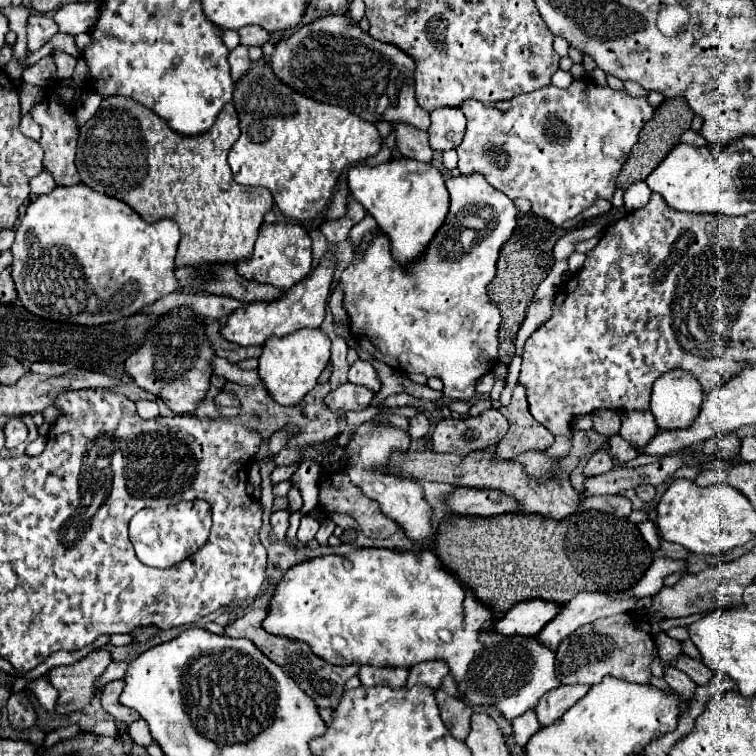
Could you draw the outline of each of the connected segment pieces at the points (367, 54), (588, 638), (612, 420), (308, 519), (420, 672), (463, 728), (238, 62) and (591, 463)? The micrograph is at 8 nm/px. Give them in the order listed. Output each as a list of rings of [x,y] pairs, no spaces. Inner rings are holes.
[[[326,16],[296,28],[290,38],[276,44],[270,64],[276,78],[302,96],[348,108],[368,122],[404,120],[420,130],[430,128],[430,114],[416,104],[408,78],[416,68],[414,60],[396,46],[372,40],[356,24],[348,24],[346,16]],[[366,64],[372,66],[366,70]]]
[[[616,614],[610,618],[594,620],[592,624],[578,628],[568,636],[556,652],[556,676],[562,684],[598,684],[604,676],[614,676],[626,682],[650,682],[650,660],[652,660],[654,640],[650,634],[636,630],[636,618],[626,614]]]
[[[616,410],[594,412],[592,422],[594,422],[594,430],[598,434],[604,434],[604,436],[618,434],[618,430],[620,430],[620,412],[616,412]]]
[[[304,514],[304,516],[302,516],[302,520],[300,520],[298,540],[300,540],[300,542],[304,542],[304,544],[306,544],[306,542],[310,542],[310,540],[316,536],[318,528],[320,528],[320,522],[318,522],[316,518],[312,518],[312,516]]]
[[[432,660],[432,662],[420,662],[410,668],[408,684],[406,688],[412,688],[414,684],[428,684],[430,688],[438,690],[442,678],[448,674],[448,664],[444,660]]]
[[[442,690],[436,692],[436,702],[438,702],[438,708],[440,708],[442,722],[444,722],[444,726],[450,730],[450,734],[452,734],[456,740],[466,740],[468,728],[470,728],[472,710],[470,710],[460,698],[448,696],[448,694],[442,692]]]
[[[242,44],[236,46],[230,56],[228,56],[228,62],[230,62],[230,74],[232,74],[232,80],[236,82],[240,76],[244,76],[252,64],[252,60],[248,58],[248,48],[244,48]]]
[[[604,444],[584,466],[584,476],[598,476],[598,474],[604,474],[608,470],[612,470],[612,460],[610,456],[604,452],[608,448],[608,444]]]

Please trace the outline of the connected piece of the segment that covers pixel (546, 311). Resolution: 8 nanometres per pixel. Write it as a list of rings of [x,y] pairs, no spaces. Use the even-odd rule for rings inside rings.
[[[542,298],[538,302],[534,302],[530,308],[528,308],[528,314],[526,314],[526,320],[522,322],[520,330],[518,330],[518,338],[516,338],[516,354],[522,354],[522,348],[528,340],[528,336],[540,328],[548,316],[552,316],[552,298]]]

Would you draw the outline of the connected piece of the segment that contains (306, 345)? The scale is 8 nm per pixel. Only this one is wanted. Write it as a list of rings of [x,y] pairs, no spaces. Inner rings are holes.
[[[300,330],[284,340],[268,340],[264,344],[258,376],[270,398],[282,406],[294,406],[318,384],[318,376],[330,360],[330,338],[322,330]]]

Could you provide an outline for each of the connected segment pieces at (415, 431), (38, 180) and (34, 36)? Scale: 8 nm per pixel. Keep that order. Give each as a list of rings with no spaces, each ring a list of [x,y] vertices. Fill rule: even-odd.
[[[416,414],[414,418],[410,418],[408,434],[412,438],[424,438],[428,434],[428,430],[430,430],[430,422],[428,422],[428,418],[424,414]]]
[[[42,170],[36,178],[30,180],[30,188],[32,188],[34,196],[50,194],[56,188],[56,182],[54,182],[54,178],[52,178],[52,174],[48,170]]]
[[[32,14],[28,18],[28,26],[26,26],[26,34],[28,34],[28,50],[36,52],[40,50],[54,34],[58,32],[56,22],[50,16],[40,16],[40,14]]]

